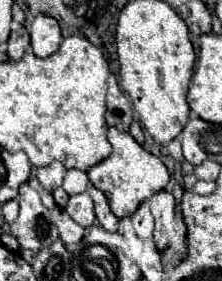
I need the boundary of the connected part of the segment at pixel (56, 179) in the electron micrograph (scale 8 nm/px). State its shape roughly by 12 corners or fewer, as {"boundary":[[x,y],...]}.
{"boundary":[[53,161],[35,169],[35,179],[45,191],[63,183],[67,169]]}

